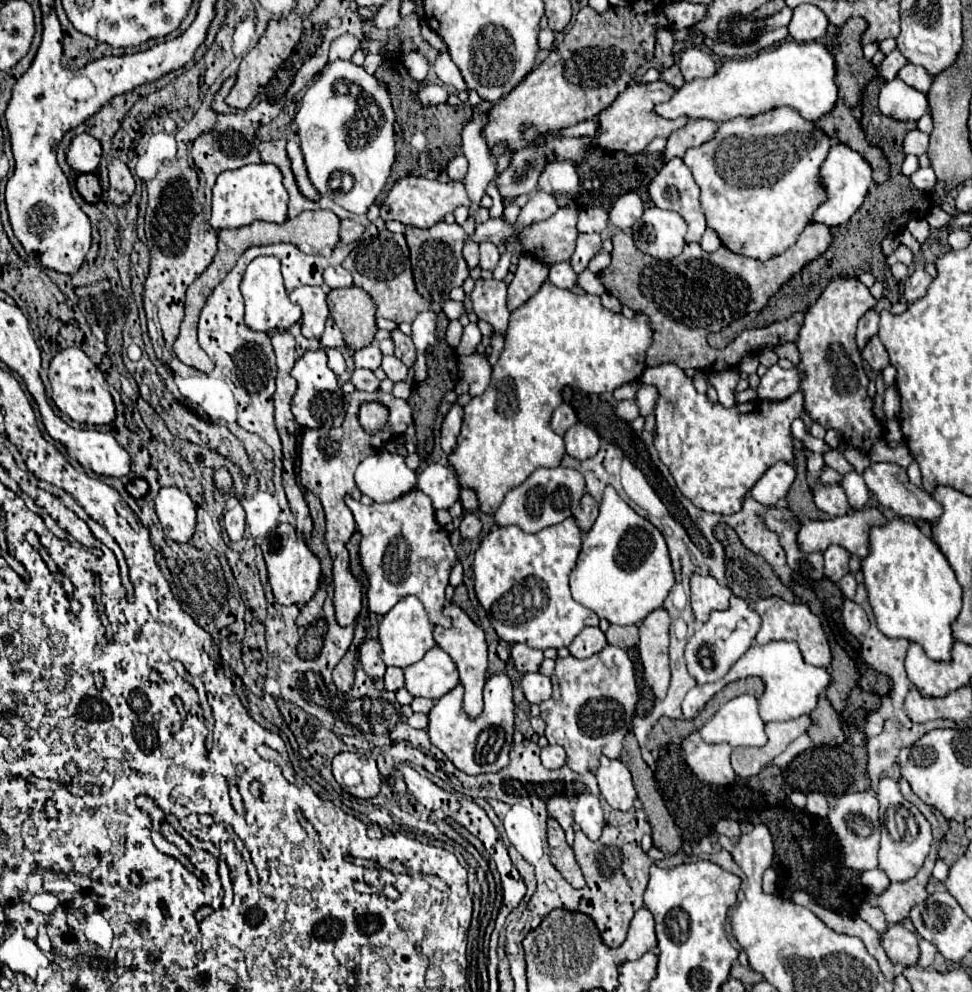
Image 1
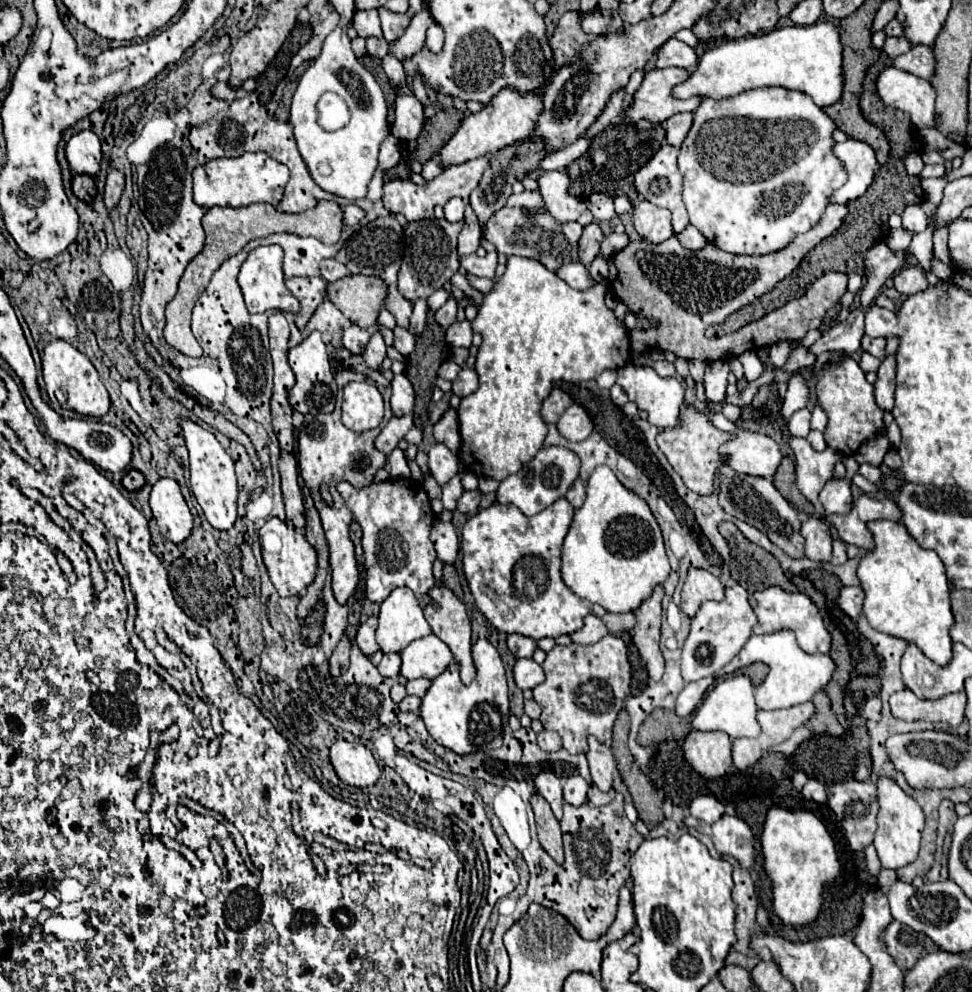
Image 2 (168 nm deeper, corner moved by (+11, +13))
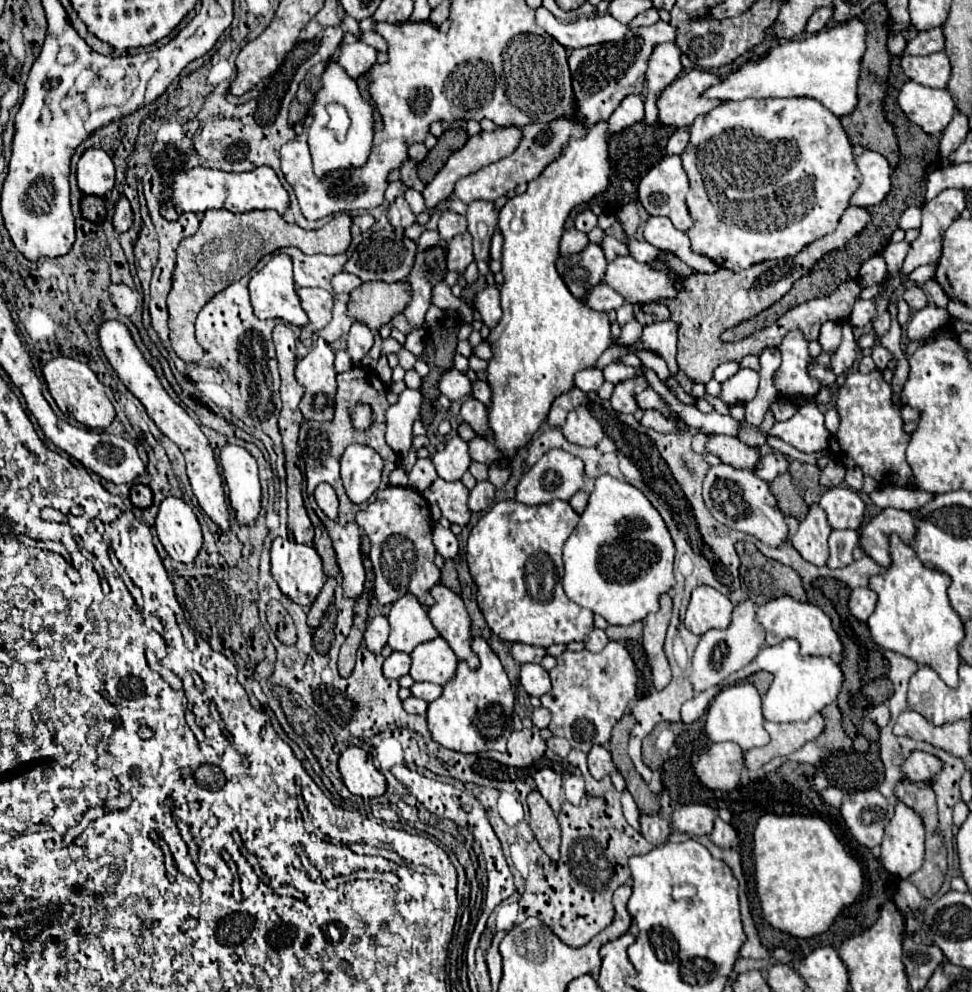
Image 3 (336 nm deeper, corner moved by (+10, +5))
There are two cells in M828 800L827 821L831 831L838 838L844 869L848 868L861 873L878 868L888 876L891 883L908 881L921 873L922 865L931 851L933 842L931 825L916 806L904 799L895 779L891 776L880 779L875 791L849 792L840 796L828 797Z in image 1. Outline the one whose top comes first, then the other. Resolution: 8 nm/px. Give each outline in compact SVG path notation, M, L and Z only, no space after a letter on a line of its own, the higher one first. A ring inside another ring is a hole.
M891 776L880 779L874 792L879 801L879 818L882 823L877 868L888 876L891 883L913 879L921 873L926 856L931 851L933 836L930 822L916 806L904 799L898 782Z
M873 790L849 792L840 796L828 797L828 800L827 821L840 844L843 856L842 867L860 873L877 869L882 823L879 818L879 801L875 792Z

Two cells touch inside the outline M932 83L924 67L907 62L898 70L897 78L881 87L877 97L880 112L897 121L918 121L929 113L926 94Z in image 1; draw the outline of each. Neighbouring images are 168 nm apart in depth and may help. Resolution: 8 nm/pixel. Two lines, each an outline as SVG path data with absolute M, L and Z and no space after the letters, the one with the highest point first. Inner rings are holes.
M907 62L898 70L897 78L906 83L906 85L916 89L916 91L924 94L928 94L933 83L932 76L928 75L924 67L910 62Z
M895 78L885 82L877 97L880 112L897 121L918 121L929 113L926 94Z

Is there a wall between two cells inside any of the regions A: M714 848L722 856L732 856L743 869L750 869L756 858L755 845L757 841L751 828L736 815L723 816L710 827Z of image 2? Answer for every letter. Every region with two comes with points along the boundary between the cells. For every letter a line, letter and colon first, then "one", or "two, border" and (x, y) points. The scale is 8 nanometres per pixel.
A: one

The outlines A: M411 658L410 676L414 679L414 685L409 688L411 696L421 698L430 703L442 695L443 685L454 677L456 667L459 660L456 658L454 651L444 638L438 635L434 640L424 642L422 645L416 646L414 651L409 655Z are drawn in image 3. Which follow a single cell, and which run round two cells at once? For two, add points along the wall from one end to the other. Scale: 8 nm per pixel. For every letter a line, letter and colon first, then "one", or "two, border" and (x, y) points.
A: two, border (415, 682), (427, 681), (442, 686)

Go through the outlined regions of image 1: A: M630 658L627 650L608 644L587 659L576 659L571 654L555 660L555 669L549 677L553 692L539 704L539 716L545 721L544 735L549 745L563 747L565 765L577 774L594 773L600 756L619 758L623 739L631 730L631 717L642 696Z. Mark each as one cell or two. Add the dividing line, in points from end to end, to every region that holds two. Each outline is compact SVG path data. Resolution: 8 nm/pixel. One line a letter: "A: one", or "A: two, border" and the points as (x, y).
A: one

